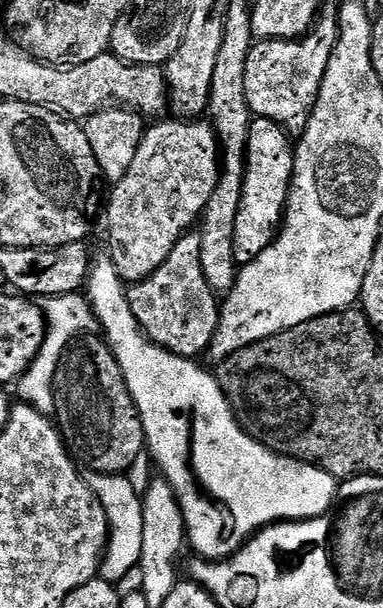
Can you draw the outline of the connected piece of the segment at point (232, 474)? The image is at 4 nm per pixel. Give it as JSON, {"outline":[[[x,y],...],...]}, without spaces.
{"outline":[[[102,256],[99,262],[97,259],[90,267],[88,299],[97,325],[124,372],[138,415],[142,417],[148,454],[158,461],[161,477],[169,482],[178,497],[178,506],[186,521],[186,536],[189,545],[194,545],[200,553],[197,555],[206,560],[225,560],[241,550],[258,531],[276,522],[300,522],[304,518],[321,518],[331,513],[330,505],[335,505],[338,497],[339,483],[335,478],[319,466],[309,466],[269,450],[244,429],[211,371],[209,374],[204,367],[197,366],[197,361],[182,358],[152,342],[140,328],[136,316],[132,316],[127,287],[108,256]]]}

